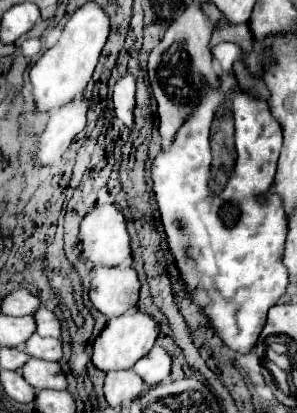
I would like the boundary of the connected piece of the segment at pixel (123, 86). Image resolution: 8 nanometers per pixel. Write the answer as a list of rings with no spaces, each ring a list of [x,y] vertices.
[[[124,75],[114,85],[114,111],[116,117],[128,127],[134,127],[134,105],[136,105],[136,81],[132,75]]]

